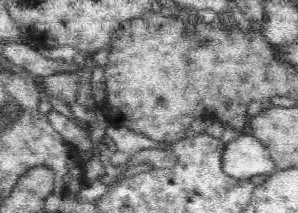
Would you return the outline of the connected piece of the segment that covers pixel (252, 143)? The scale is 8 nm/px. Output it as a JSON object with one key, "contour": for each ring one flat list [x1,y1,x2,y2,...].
{"contour":[[240,134,226,144,222,155,222,170,226,175,244,182,254,176,277,172,268,149,253,134]]}

